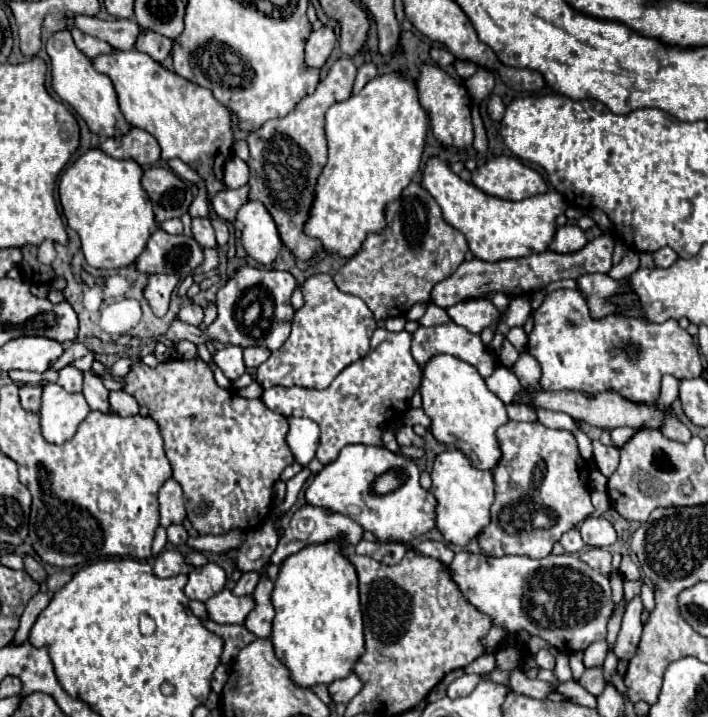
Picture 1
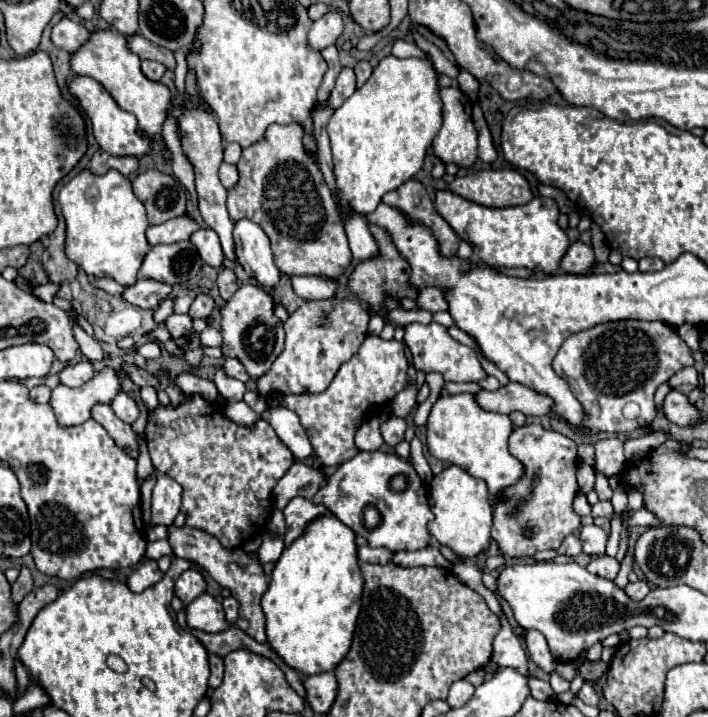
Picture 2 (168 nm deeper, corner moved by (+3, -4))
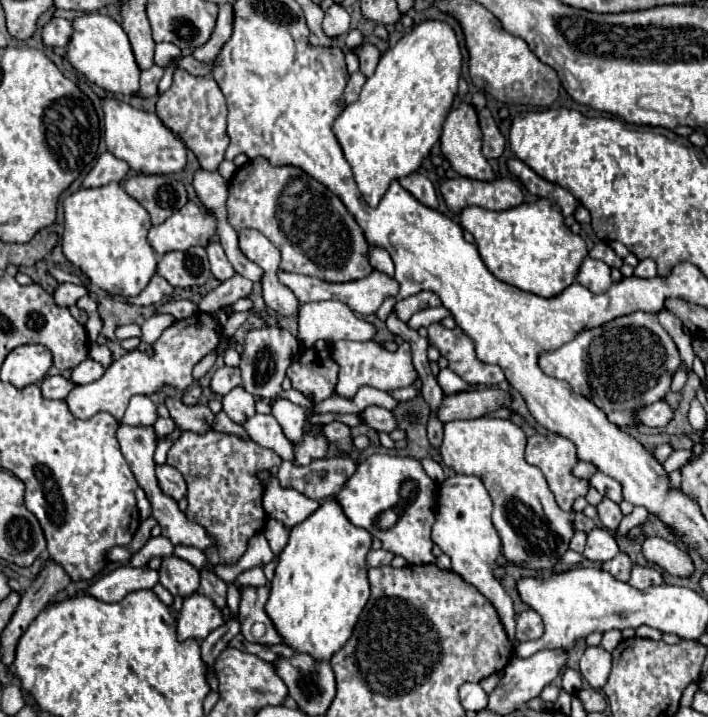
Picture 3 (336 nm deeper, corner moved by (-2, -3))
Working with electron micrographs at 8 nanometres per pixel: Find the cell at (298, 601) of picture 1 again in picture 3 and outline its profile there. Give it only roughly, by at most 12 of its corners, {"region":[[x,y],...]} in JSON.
{"region":[[326,499],[290,531],[266,613],[328,661],[370,597],[370,533]]}

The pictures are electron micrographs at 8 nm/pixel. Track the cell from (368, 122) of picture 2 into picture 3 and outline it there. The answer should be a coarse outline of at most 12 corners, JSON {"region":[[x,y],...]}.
{"region":[[454,31],[380,57],[332,131],[370,207],[418,171],[458,91]]}

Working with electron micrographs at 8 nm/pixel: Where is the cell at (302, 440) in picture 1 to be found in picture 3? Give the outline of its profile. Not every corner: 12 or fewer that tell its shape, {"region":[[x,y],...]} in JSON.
{"region":[[288,399],[272,403],[284,435],[302,443],[306,411]]}

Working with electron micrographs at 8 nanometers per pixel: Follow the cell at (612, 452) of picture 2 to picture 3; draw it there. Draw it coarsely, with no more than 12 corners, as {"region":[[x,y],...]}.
{"region":[[586,461],[576,463],[572,473],[590,479],[598,467]]}

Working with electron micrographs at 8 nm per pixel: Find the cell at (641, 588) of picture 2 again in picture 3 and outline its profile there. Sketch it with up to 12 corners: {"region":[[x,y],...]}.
{"region":[[652,567],[632,569],[632,587],[662,585],[660,571]]}

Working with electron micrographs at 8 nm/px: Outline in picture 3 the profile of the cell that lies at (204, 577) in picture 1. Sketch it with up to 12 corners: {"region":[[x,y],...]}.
{"region":[[170,555],[160,567],[160,583],[180,597],[200,587],[200,571]]}

